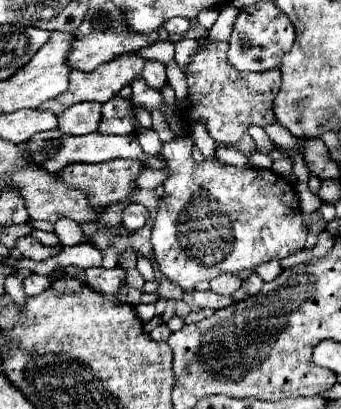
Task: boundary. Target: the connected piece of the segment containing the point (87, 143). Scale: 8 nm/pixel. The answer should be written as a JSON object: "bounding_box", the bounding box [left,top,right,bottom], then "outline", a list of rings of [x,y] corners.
{"bounding_box":[26,129,166,173],"outline":[[[52,129],[52,131],[40,131],[36,135],[32,135],[30,141],[26,141],[26,151],[30,153],[32,161],[50,171],[50,173],[56,173],[60,169],[64,169],[68,163],[104,163],[104,161],[112,161],[112,159],[140,159],[142,163],[148,163],[150,169],[162,169],[166,167],[166,159],[162,157],[152,157],[152,155],[146,155],[138,143],[136,137],[130,137],[130,135],[102,135],[102,133],[90,133],[90,135],[80,135],[80,137],[74,137],[74,135],[64,135],[62,131],[58,129]]]}

